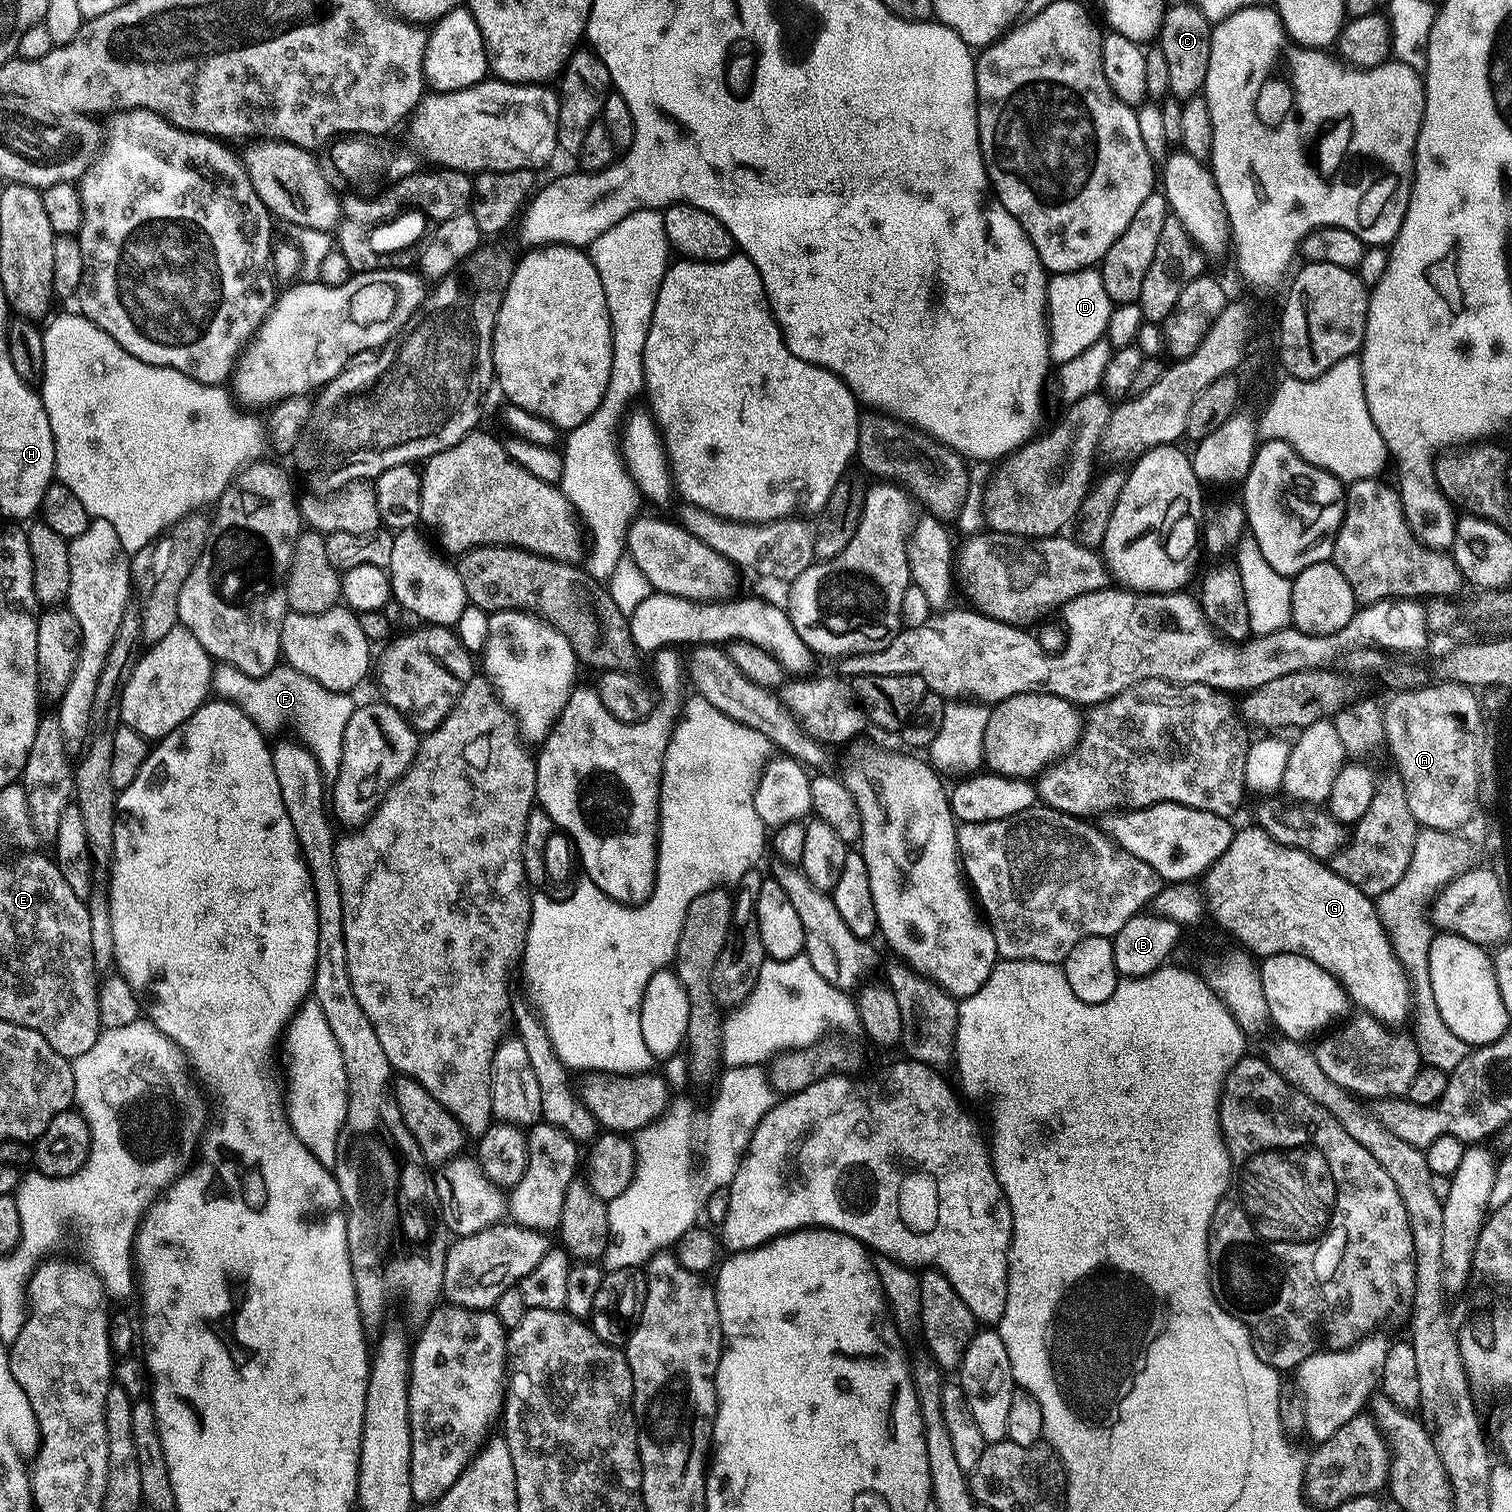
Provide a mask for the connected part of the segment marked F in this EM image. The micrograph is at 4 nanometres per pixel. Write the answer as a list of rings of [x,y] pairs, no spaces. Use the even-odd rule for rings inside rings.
[[[217,663],[212,674],[212,686],[219,699],[230,700],[237,704],[259,726],[261,732],[271,734],[293,728],[296,731],[295,739],[312,752],[325,781],[331,782],[336,779],[342,762],[342,734],[345,733],[346,722],[350,720],[354,707],[354,701],[351,700],[353,697],[349,693],[336,692],[333,688],[314,682],[314,678],[295,672],[287,666],[277,666],[265,676],[247,676],[245,672],[234,666]]]

